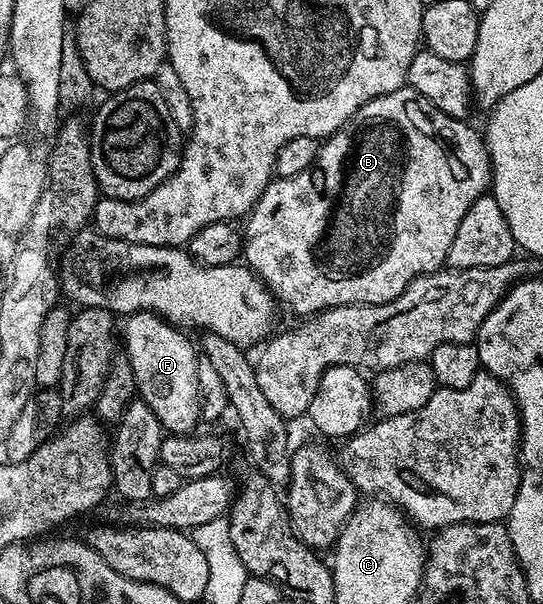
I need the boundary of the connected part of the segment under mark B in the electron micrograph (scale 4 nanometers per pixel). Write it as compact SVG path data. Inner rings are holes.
M404 87L393 91L389 95L381 95L380 97L374 97L369 103L365 103L357 110L354 117L351 118L347 124L342 125L337 132L331 134L326 138L319 146L319 154L315 160L314 165L311 166L308 172L301 175L293 175L292 177L275 177L265 187L265 191L261 195L261 199L251 208L251 212L247 214L245 218L245 258L246 264L259 276L263 284L271 290L272 294L280 302L283 301L292 309L295 313L307 313L303 315L314 315L325 309L336 309L339 305L380 305L381 303L389 303L393 299L397 299L397 295L401 295L407 289L407 284L410 281L415 280L416 277L423 277L426 273L437 273L440 269L447 265L447 256L449 255L449 247L453 247L453 235L457 235L457 227L461 227L461 219L465 219L465 211L469 211L469 207L473 207L473 203L477 203L477 199L484 196L490 190L491 187L491 156L487 150L487 142L484 134L479 133L473 126L467 125L466 120L450 117L445 115L445 111L441 111L437 107L433 107L433 103L429 103L429 99L425 99L425 95L421 95L417 90Z

